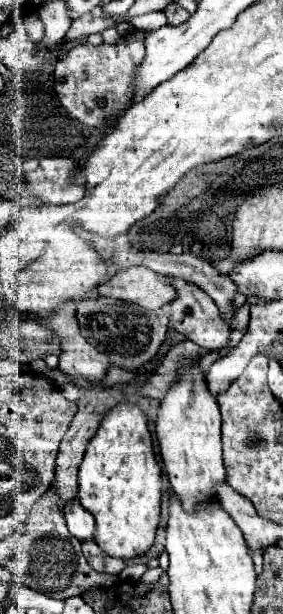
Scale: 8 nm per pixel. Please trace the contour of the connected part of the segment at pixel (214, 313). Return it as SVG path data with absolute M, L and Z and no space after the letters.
M170 278L170 282L172 282L172 286L178 292L178 296L170 302L170 322L172 322L172 328L176 332L180 332L186 340L198 344L200 350L202 350L202 356L212 354L212 352L218 352L222 356L230 354L232 352L232 348L228 348L230 328L224 322L224 318L220 318L220 310L212 302L212 298L204 290L200 290L196 284L184 282L180 278Z

